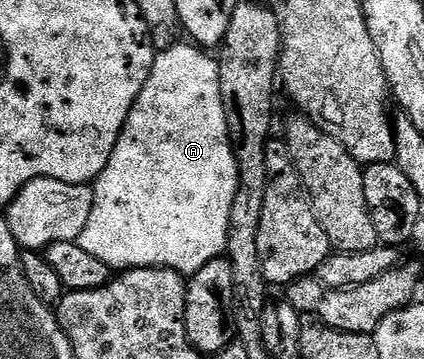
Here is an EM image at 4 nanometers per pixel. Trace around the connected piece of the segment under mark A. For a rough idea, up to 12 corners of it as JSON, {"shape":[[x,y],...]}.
{"shape":[[155,57],[77,238],[118,272],[226,250],[218,62]]}

